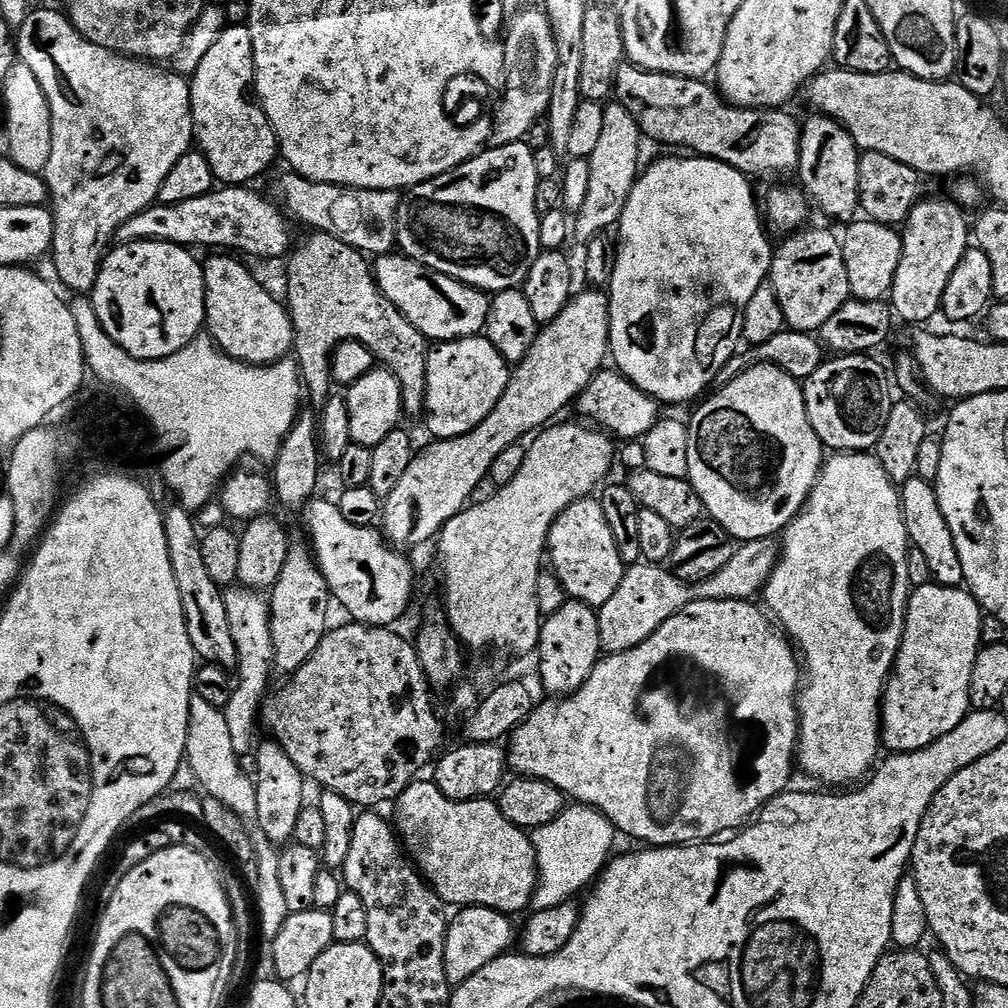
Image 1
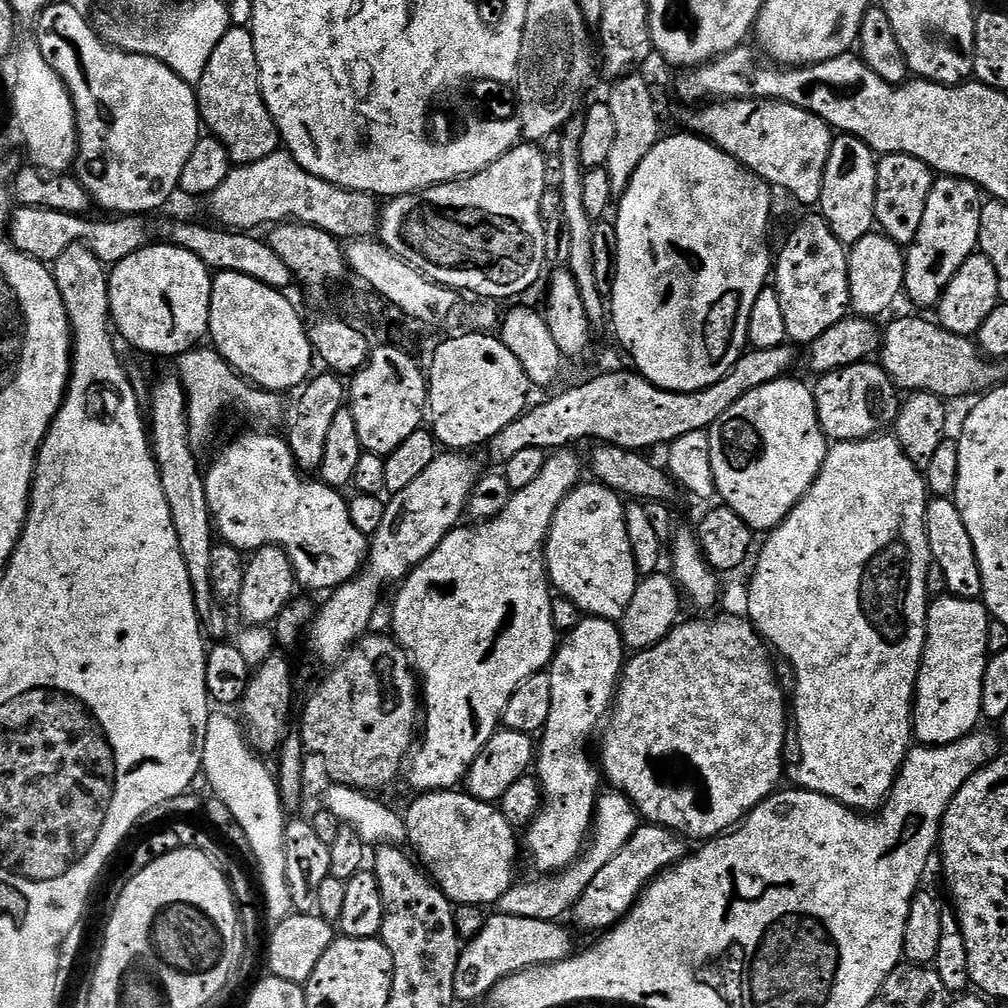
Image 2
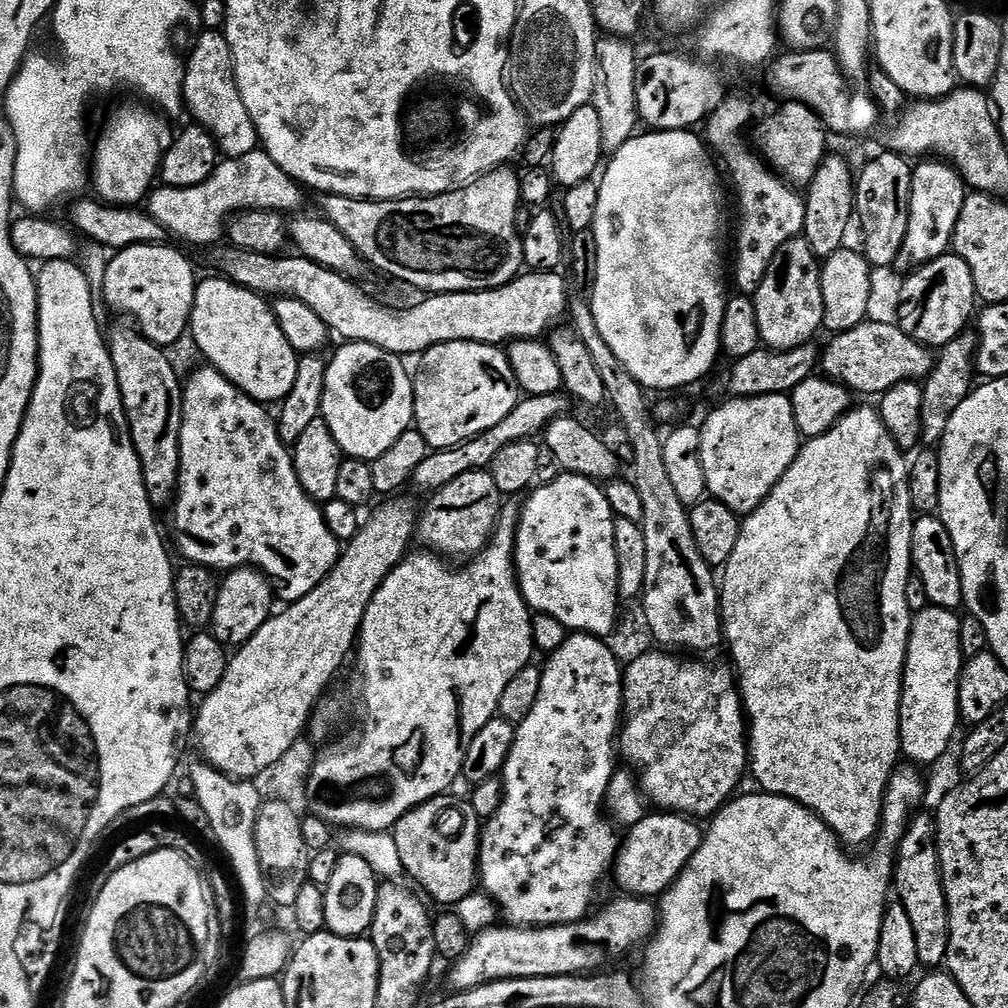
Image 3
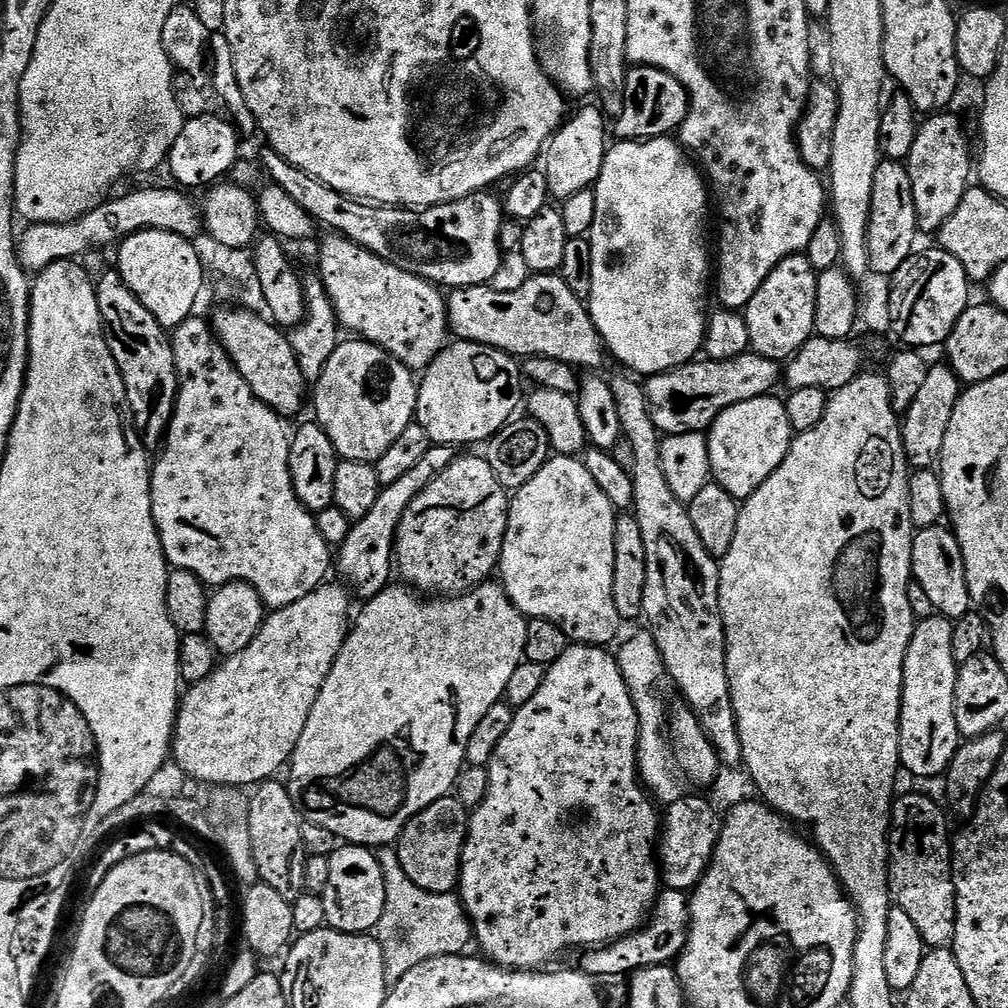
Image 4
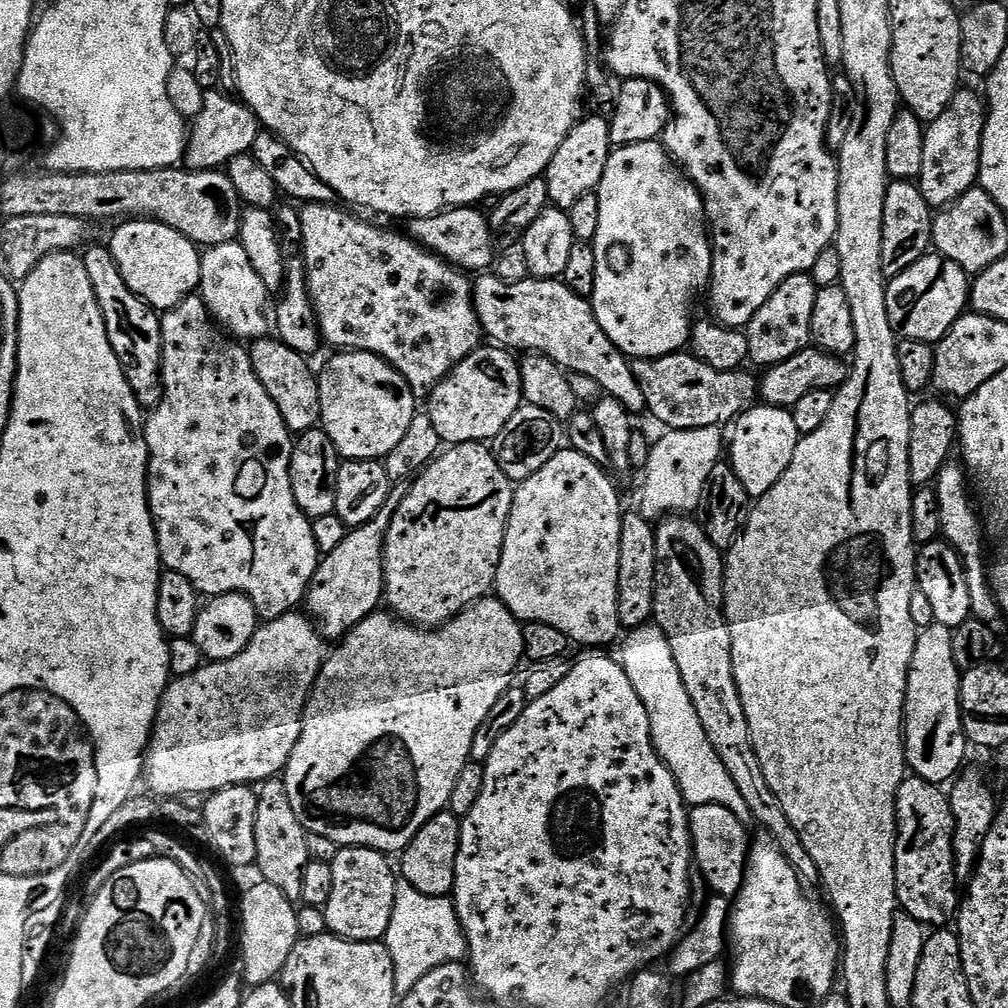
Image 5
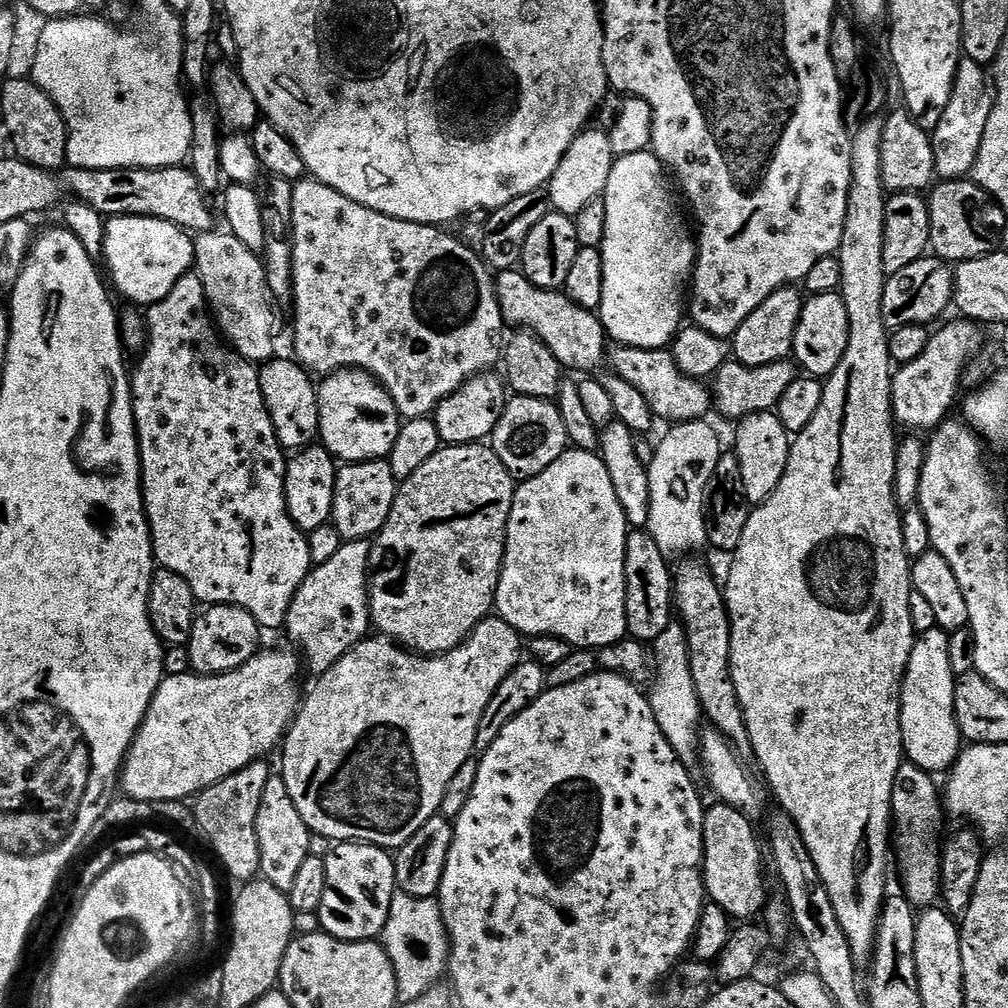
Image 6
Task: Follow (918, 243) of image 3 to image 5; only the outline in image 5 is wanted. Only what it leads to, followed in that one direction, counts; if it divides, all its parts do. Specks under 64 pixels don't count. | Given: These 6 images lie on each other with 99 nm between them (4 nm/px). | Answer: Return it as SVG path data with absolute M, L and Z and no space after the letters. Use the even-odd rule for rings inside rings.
M961 87L952 95L944 113L924 129L922 170L918 177L920 193L933 210L952 204L963 192L977 187L980 179L980 147L986 119L986 100Z

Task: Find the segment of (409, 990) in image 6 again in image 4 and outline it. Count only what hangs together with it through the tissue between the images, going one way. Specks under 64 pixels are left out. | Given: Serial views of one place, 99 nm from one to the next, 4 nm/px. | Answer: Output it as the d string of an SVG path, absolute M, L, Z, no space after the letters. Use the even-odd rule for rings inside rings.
M381 847L378 855L384 875L384 891L380 920L374 932L384 945L384 965L389 981L400 980L402 974L406 974L406 970L414 970L418 962L439 956L461 955L467 949L464 947L473 943L474 933L459 895L451 892L427 892L422 890L422 886L410 882L410 874L402 870L402 862L395 847Z

